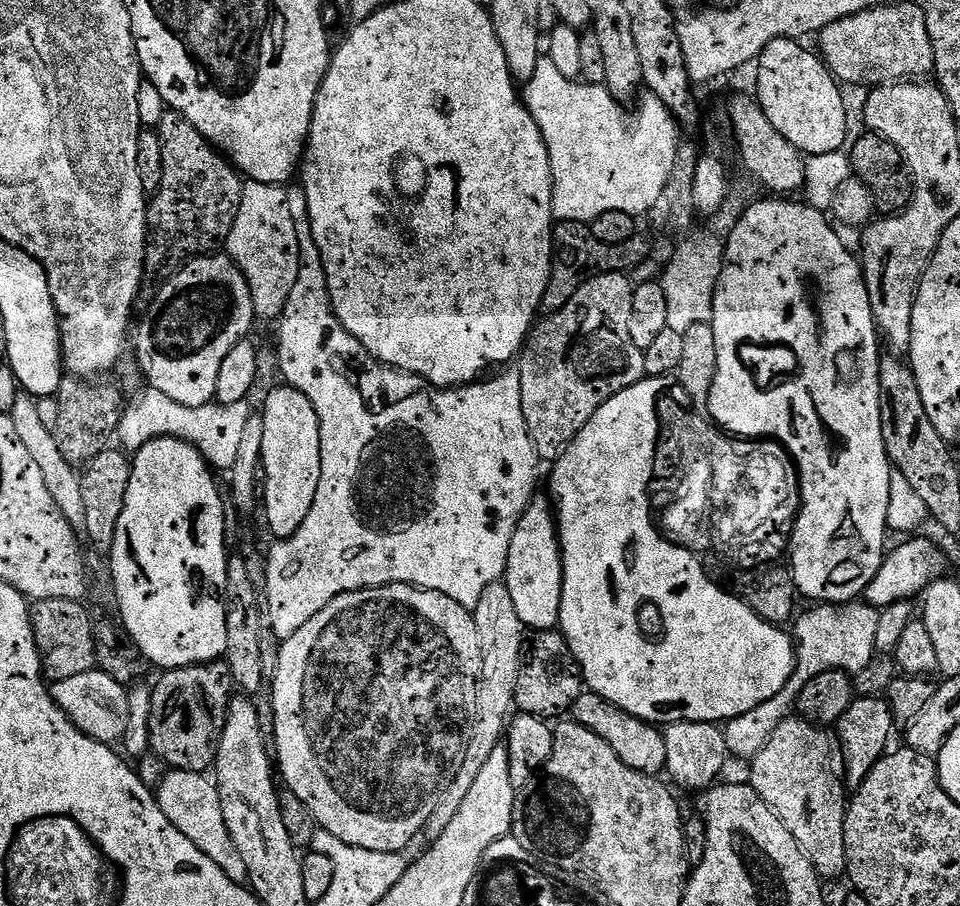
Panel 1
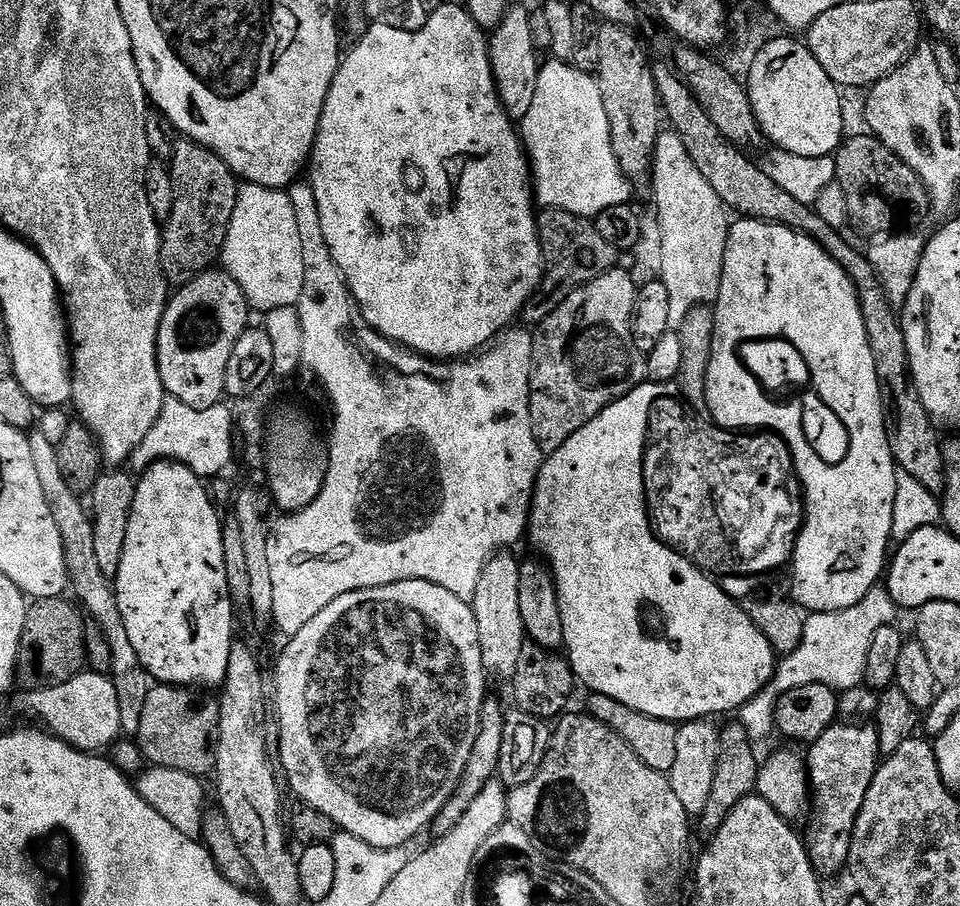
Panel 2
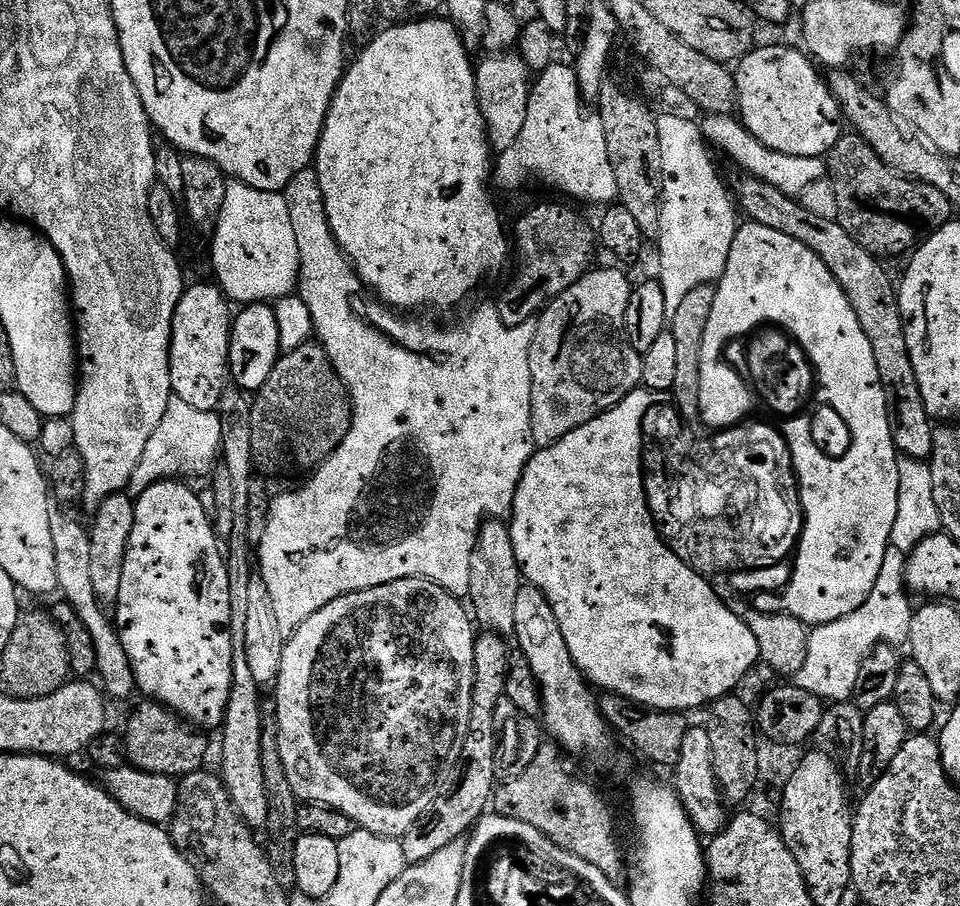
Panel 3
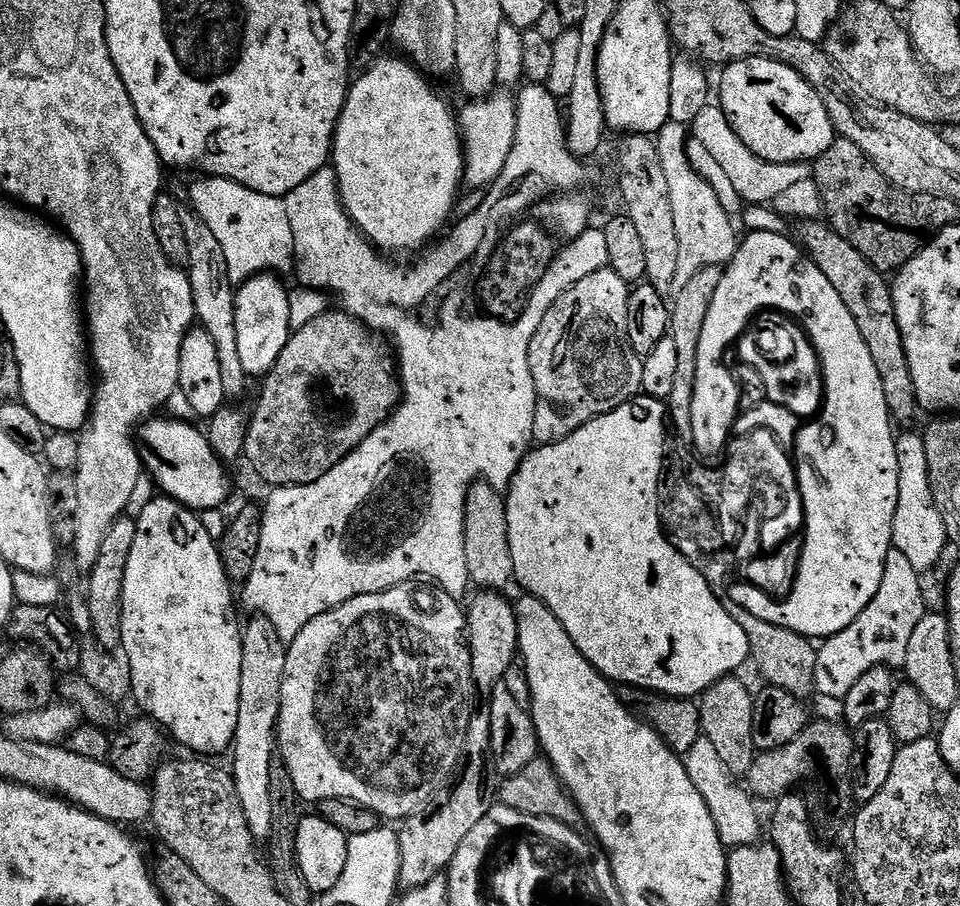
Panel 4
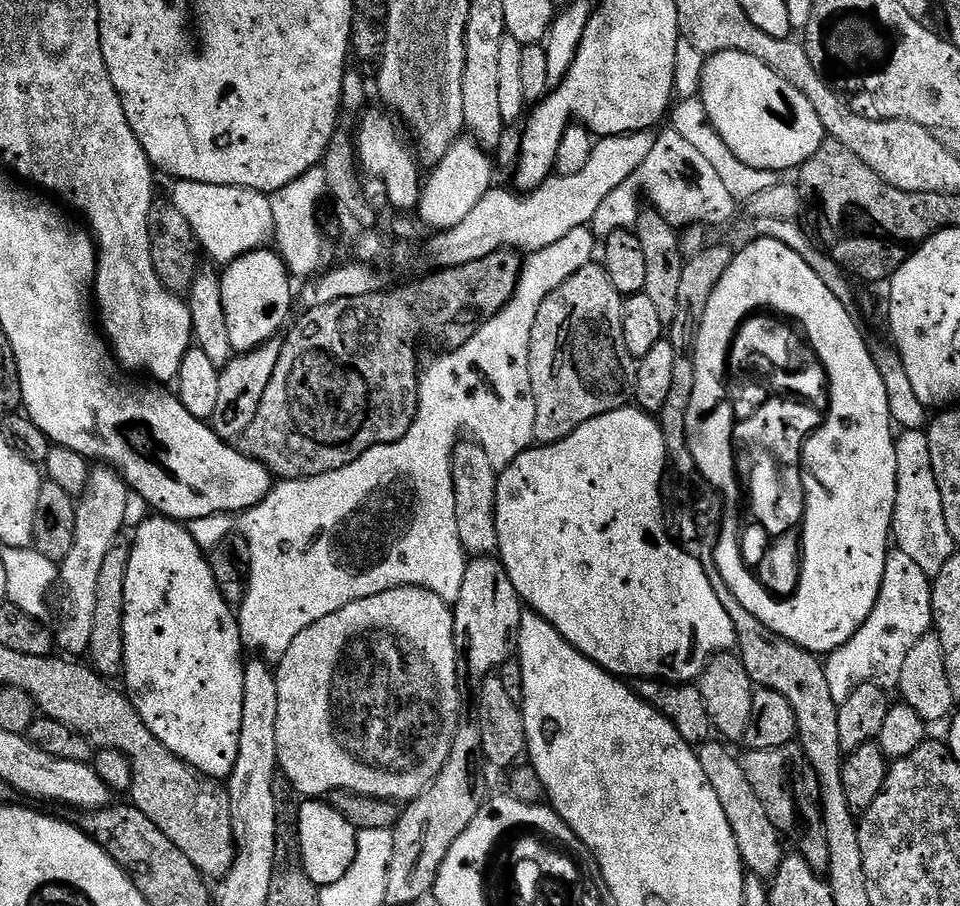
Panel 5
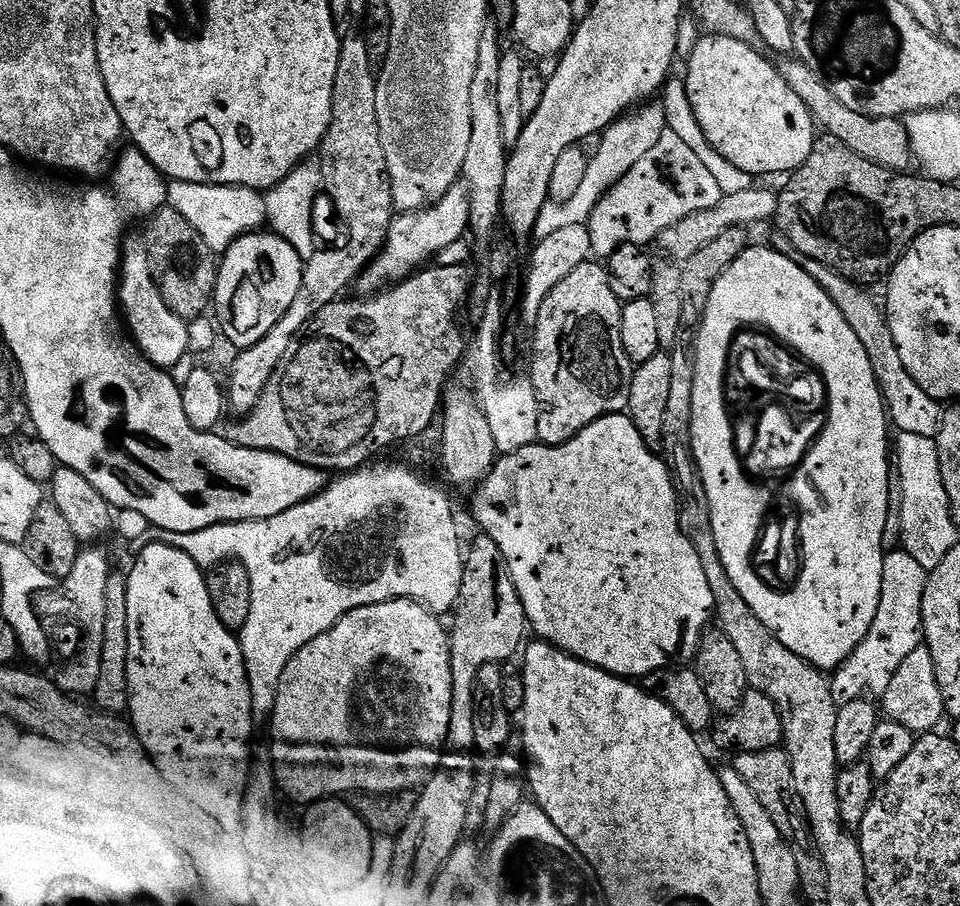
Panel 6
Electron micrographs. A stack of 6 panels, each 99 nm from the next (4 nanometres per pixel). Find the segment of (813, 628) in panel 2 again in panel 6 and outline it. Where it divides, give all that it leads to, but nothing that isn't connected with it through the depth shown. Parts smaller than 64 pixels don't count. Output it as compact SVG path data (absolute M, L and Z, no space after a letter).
M892 550L885 555L878 614L874 614L874 622L866 638L862 638L850 658L835 669L831 677L836 705L883 697L886 686L890 686L898 666L902 666L902 661L914 654L916 648L921 647L924 631L922 594L926 590L928 574L929 571L923 569L917 559L912 558L906 551Z

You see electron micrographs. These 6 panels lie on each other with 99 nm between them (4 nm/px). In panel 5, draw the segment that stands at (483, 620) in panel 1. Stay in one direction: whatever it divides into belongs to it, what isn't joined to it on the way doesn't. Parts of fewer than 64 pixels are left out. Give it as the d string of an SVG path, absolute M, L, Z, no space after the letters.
M461 442L452 452L454 514L458 518L458 538L465 553L472 558L493 555L498 549L496 495L500 477L493 453L491 456L488 452L491 451L485 445L475 442Z

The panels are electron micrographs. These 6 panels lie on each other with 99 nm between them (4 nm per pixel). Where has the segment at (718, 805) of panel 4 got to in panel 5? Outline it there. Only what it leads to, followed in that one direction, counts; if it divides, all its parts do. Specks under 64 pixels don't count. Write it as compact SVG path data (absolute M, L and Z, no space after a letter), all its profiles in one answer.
M724 742L719 743L699 745L702 770L706 770L706 778L710 778L710 786L714 786L714 791L718 793L718 802L722 802L722 810L726 810L726 819L730 822L730 830L734 830L734 838L738 842L745 869L753 876L771 878L776 875L778 866L784 861L785 841L774 822L770 822L770 814L766 814L762 802L758 802L746 774L742 774L739 759L735 755L732 757L732 752L728 749L731 747Z

